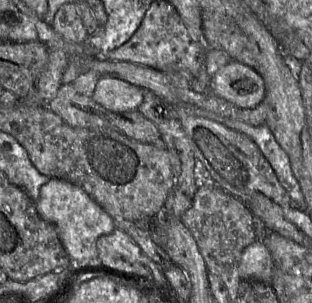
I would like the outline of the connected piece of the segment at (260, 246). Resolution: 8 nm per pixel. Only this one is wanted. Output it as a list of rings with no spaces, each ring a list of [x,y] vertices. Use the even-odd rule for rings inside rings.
[[[255,241],[244,249],[239,263],[242,280],[258,280],[271,284],[273,273],[274,264],[263,242]]]

